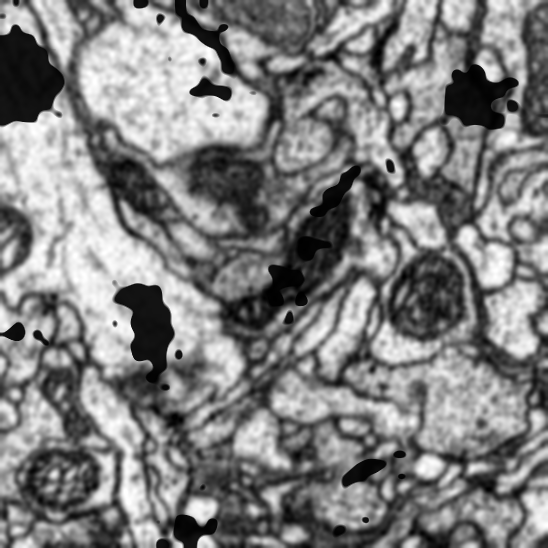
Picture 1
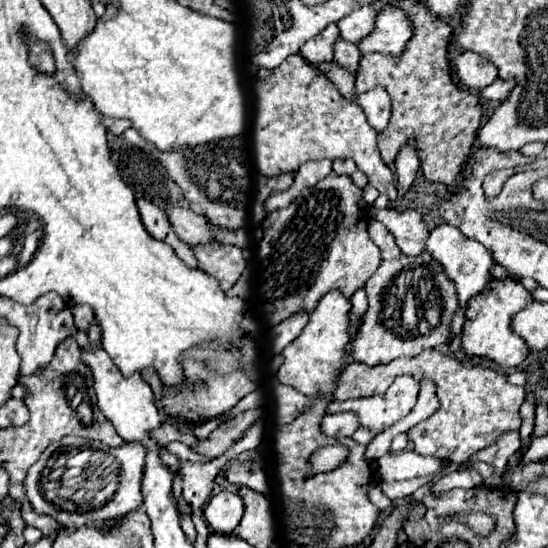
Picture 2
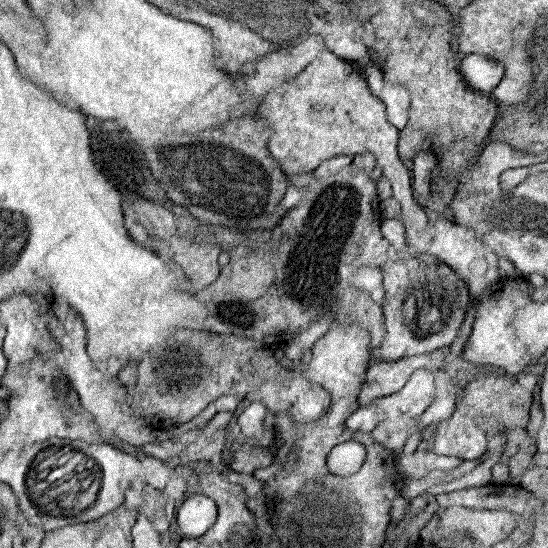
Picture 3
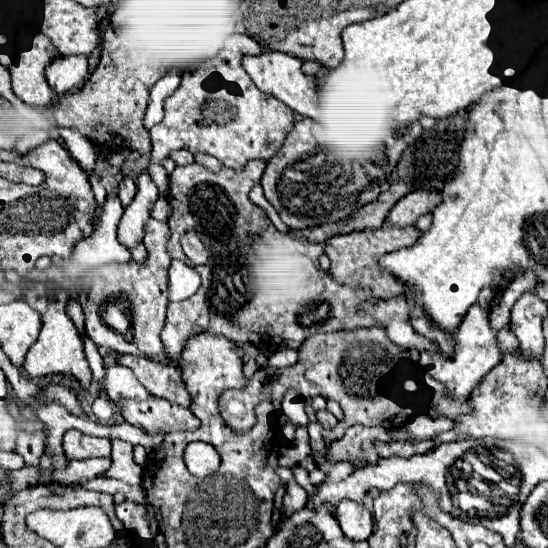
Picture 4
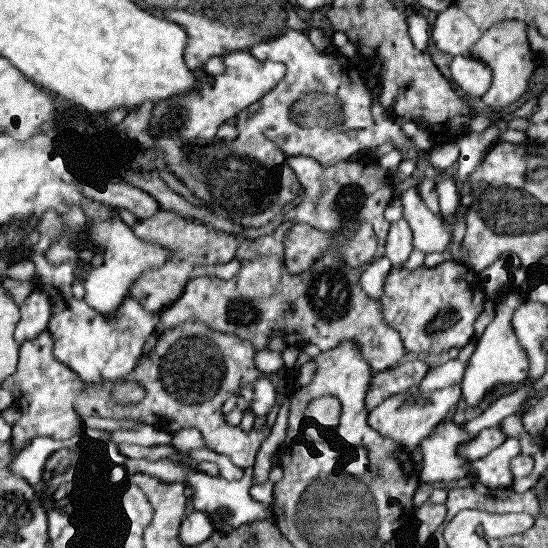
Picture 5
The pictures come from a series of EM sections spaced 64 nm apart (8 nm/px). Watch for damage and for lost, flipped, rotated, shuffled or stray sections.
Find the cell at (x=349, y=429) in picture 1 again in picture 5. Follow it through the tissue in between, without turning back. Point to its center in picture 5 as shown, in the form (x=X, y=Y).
(x=408, y=418)

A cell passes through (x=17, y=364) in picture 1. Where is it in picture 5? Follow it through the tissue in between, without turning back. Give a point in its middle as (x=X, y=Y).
(x=35, y=317)

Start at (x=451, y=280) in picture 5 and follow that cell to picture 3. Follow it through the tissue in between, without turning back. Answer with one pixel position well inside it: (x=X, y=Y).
(x=441, y=300)

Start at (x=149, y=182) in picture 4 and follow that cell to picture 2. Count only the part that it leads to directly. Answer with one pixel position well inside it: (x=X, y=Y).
(x=296, y=113)

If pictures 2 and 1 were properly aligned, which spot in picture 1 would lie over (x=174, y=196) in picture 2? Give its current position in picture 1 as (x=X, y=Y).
(x=157, y=197)

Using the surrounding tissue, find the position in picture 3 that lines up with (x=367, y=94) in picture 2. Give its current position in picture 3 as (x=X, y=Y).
(x=392, y=92)

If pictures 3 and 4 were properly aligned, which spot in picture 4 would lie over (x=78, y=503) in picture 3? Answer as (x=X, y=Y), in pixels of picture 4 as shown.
(x=469, y=503)

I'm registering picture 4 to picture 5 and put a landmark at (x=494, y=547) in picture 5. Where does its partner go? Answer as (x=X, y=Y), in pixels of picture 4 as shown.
(x=65, y=547)

